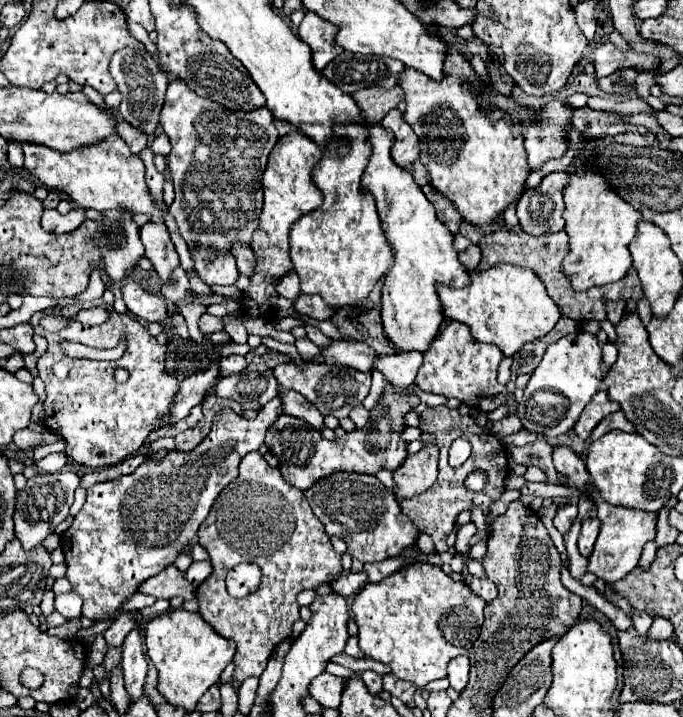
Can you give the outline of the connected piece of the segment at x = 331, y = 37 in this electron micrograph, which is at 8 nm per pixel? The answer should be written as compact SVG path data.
M307 12L303 22L299 24L299 38L311 46L313 52L313 66L317 70L323 70L339 52L343 50L341 46L335 44L335 34L337 26L329 24L329 20L321 20L321 16Z

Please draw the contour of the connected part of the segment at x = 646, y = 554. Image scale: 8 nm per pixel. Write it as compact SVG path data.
M648 541L643 547L642 554L638 562L638 566L641 566L643 570L649 568L649 566L655 558L656 550L657 546L655 541Z

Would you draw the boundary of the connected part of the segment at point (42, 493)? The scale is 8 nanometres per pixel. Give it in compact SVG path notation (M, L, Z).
M63 470L55 474L37 474L27 480L27 486L17 494L15 510L15 538L21 542L23 550L33 550L39 546L55 528L69 516L73 504L73 492L79 486L79 474L73 470Z

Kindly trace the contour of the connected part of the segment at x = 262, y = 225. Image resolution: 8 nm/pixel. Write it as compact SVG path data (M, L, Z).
M289 132L283 138L277 140L275 148L269 154L267 170L263 174L263 194L265 194L265 206L259 218L259 228L253 234L251 248L257 254L257 268L255 276L251 278L249 290L245 290L243 306L249 316L269 316L275 308L277 292L273 282L287 274L293 264L289 258L289 232L291 226L307 212L319 208L323 204L323 194L313 182L313 170L323 158L323 148L319 148L311 138L307 138L303 132Z

